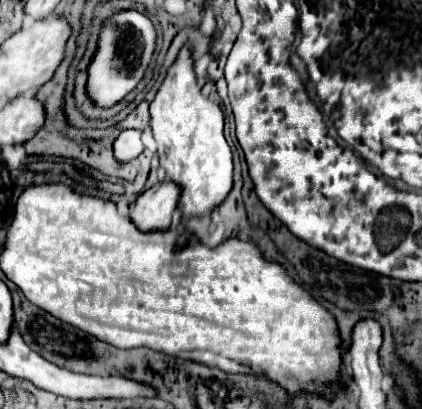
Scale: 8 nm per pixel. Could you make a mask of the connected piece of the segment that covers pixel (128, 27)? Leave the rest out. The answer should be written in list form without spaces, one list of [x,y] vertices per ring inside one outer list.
[[[138,10],[118,12],[104,24],[96,56],[88,66],[88,94],[100,108],[114,106],[118,100],[122,100],[128,92],[136,88],[152,58],[154,40],[156,32],[148,14]]]

